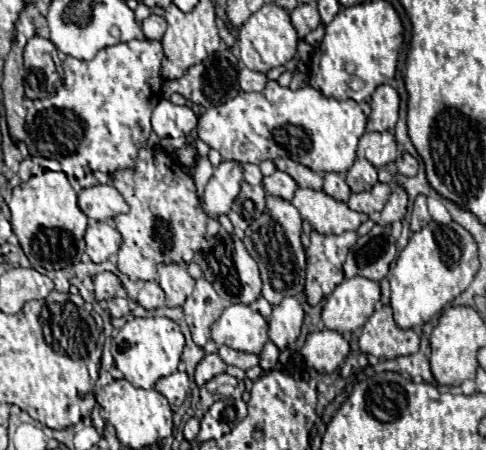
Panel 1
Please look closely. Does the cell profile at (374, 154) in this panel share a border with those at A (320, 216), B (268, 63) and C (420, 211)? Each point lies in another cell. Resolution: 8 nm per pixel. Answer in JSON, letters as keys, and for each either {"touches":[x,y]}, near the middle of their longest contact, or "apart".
{"A":"apart","B":"apart","C":"apart"}

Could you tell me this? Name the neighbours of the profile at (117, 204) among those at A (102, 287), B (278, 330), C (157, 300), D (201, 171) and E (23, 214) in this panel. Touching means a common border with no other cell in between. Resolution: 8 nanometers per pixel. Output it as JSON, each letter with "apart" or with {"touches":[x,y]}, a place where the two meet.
{"A":"apart","B":"apart","C":"apart","D":"apart","E":{"touches":[83,211]}}

